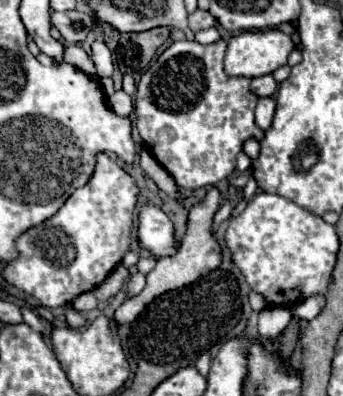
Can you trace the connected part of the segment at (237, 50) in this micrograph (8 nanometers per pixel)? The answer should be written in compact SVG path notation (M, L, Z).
M266 29L266 31L244 31L240 35L234 35L228 41L228 51L224 57L224 71L228 75L242 75L242 77L260 77L274 73L278 67L284 67L288 63L288 55L294 49L292 37L282 33L280 29Z

